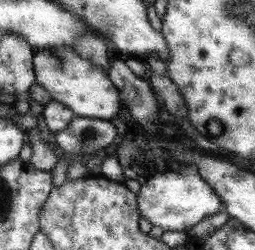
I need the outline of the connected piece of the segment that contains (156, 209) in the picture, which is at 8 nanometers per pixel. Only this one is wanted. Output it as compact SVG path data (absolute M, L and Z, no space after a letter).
M174 172L156 174L148 178L147 183L138 191L138 196L142 218L146 218L152 226L161 227L163 231L189 231L205 217L218 213L219 208L223 206L220 196L199 173L190 173L190 175L180 175Z

